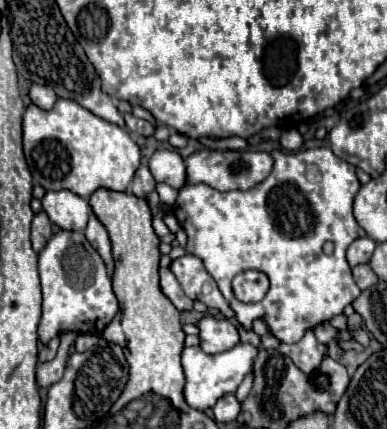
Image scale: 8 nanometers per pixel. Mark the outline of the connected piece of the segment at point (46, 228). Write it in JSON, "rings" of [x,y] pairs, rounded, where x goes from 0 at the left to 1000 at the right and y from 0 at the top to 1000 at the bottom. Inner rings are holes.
{"rings":[[[111,490],[85,503],[80,545],[85,550],[132,550],[132,517],[127,517],[127,508],[121,508],[121,499]]]}

